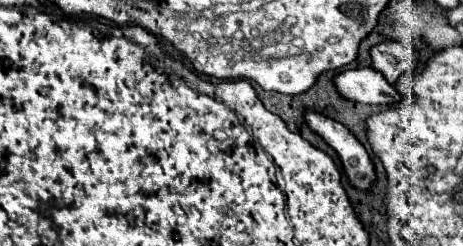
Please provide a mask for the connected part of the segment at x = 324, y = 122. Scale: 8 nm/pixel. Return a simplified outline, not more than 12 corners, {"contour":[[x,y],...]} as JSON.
{"contour":[[313,111],[305,121],[337,151],[349,185],[367,193],[375,165],[345,125]]}

